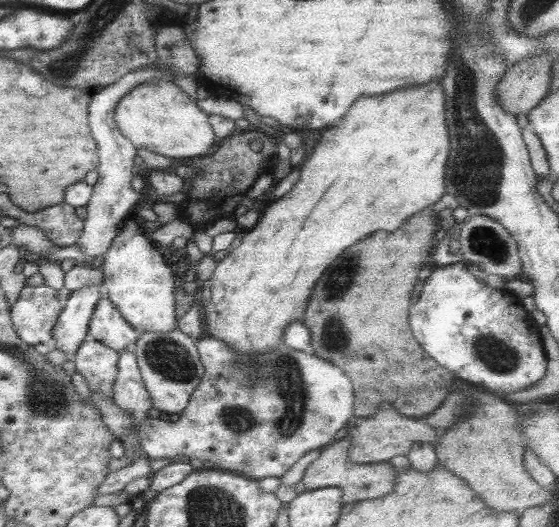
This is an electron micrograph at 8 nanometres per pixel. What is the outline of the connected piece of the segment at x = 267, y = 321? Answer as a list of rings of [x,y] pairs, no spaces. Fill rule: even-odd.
[[[429,82],[429,84],[423,84],[423,86],[408,86],[387,94],[357,98],[353,101],[349,110],[336,123],[329,128],[325,128],[323,133],[321,133],[321,139],[313,147],[311,154],[306,154],[299,163],[300,169],[297,180],[293,183],[289,192],[286,192],[274,202],[269,201],[265,203],[263,213],[258,215],[256,224],[245,231],[239,246],[231,249],[226,257],[217,263],[212,274],[208,276],[206,281],[202,281],[201,287],[197,289],[199,304],[202,308],[202,322],[207,337],[213,337],[222,343],[229,344],[234,350],[234,354],[241,353],[245,358],[250,358],[251,355],[258,355],[276,347],[277,342],[281,343],[280,338],[283,334],[283,328],[303,314],[307,296],[309,296],[315,280],[337,258],[337,254],[341,254],[347,247],[351,247],[353,244],[361,241],[361,238],[369,236],[375,230],[391,232],[399,228],[399,225],[412,214],[432,206],[446,193],[444,178],[445,162],[447,162],[448,157],[449,135],[444,119],[445,94],[443,94],[439,84],[438,82]]]

